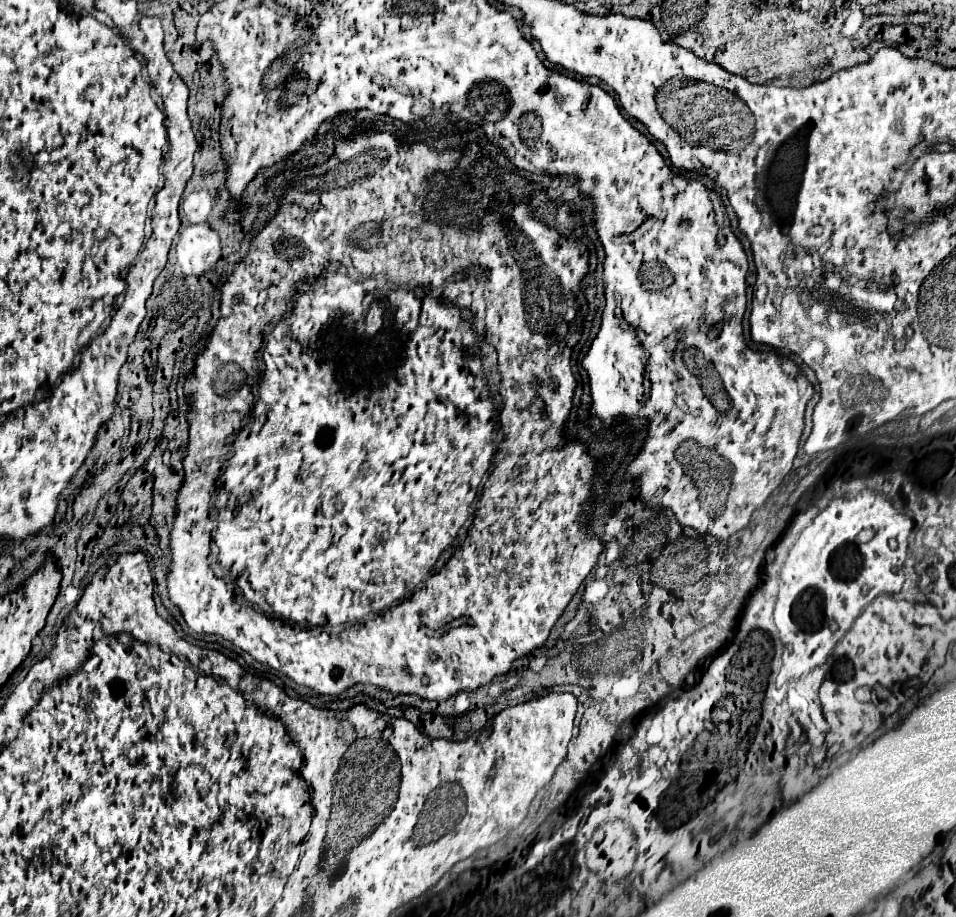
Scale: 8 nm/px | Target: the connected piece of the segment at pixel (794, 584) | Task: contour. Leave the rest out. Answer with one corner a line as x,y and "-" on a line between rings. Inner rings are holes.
864,490
854,498
836,498
814,518
808,528
802,530
782,566
780,592
774,608
774,624
780,632
780,642
784,644
778,684
800,678
816,666
822,666
866,604
870,604
880,594
896,594
902,588
902,564
908,556
908,536
912,528
914,520
906,514
896,512
896,508
882,494
-
866,528
872,528
876,534
872,536
872,540
858,544
856,536

